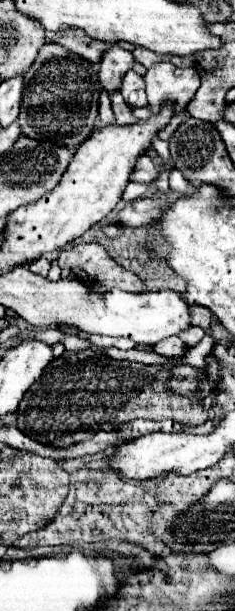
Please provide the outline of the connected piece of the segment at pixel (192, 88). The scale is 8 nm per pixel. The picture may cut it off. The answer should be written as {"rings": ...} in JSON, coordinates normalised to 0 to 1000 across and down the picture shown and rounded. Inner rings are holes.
{"rings":[[[651,106],[626,113],[609,129],[643,178],[668,178],[685,165],[728,162],[753,169],[753,182],[770,182],[855,139],[855,126],[821,110],[745,106]]]}

